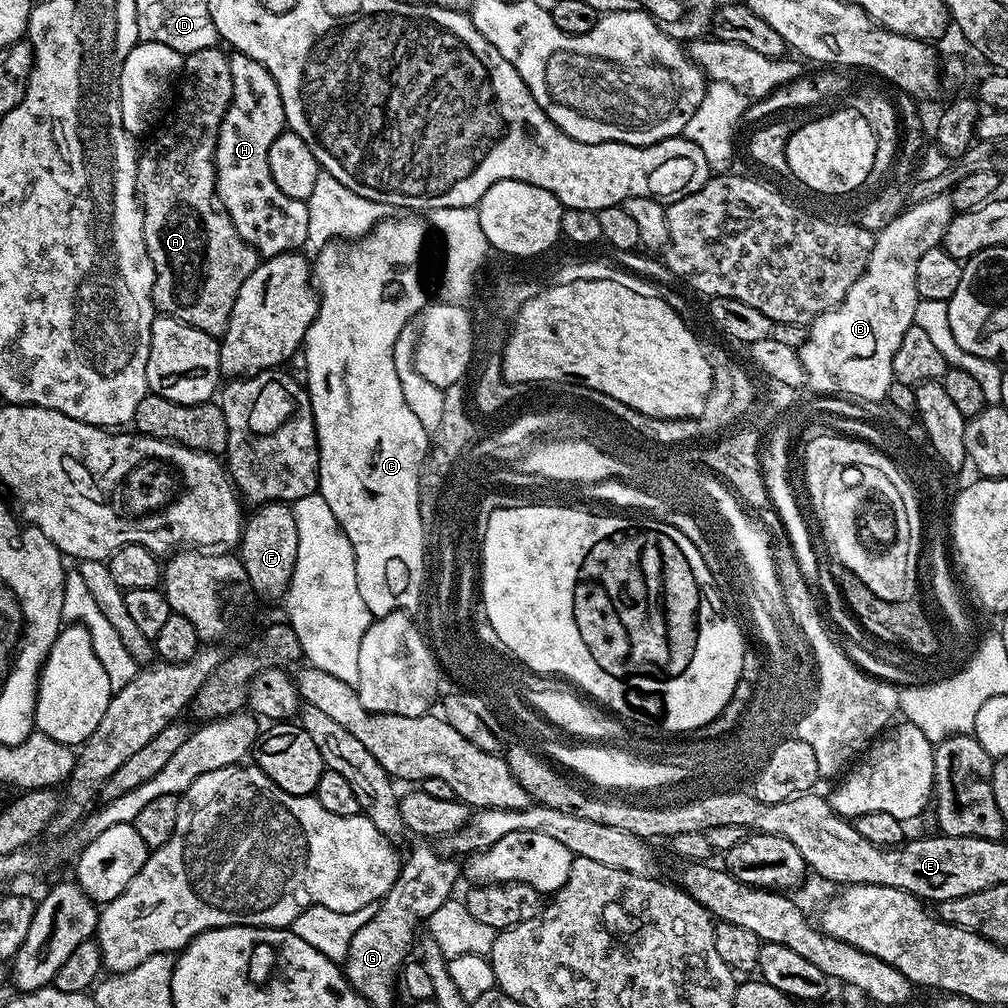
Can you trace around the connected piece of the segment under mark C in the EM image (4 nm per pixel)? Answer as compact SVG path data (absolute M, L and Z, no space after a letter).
M404 214L401 220L389 218L377 222L372 231L359 237L349 248L343 248L343 243L331 242L323 245L320 252L314 256L312 275L318 293L320 309L310 322L310 326L304 335L302 349L306 354L307 369L309 370L309 382L307 384L308 397L312 403L312 417L316 423L316 445L320 448L320 471L318 473L318 491L322 498L334 510L334 518L342 526L346 538L354 546L354 558L356 559L356 573L358 574L358 594L362 594L362 602L366 602L369 610L376 612L388 612L390 606L398 604L412 604L412 600L418 594L420 588L420 531L423 530L424 517L417 512L417 475L422 467L425 456L430 449L430 433L418 422L414 410L406 406L406 398L402 394L402 382L398 378L396 369L397 356L394 354L394 346L401 343L404 327L415 321L423 313L430 297L424 293L424 276L420 273L420 259L424 256L424 239L430 236L430 228L427 223L415 220L415 215Z

